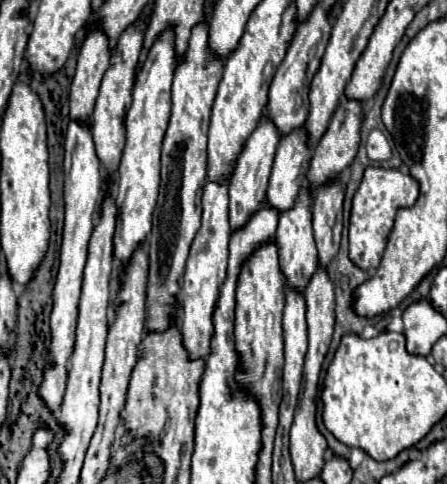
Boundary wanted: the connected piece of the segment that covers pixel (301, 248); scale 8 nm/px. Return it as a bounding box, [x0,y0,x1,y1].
[277,185,319,291]

